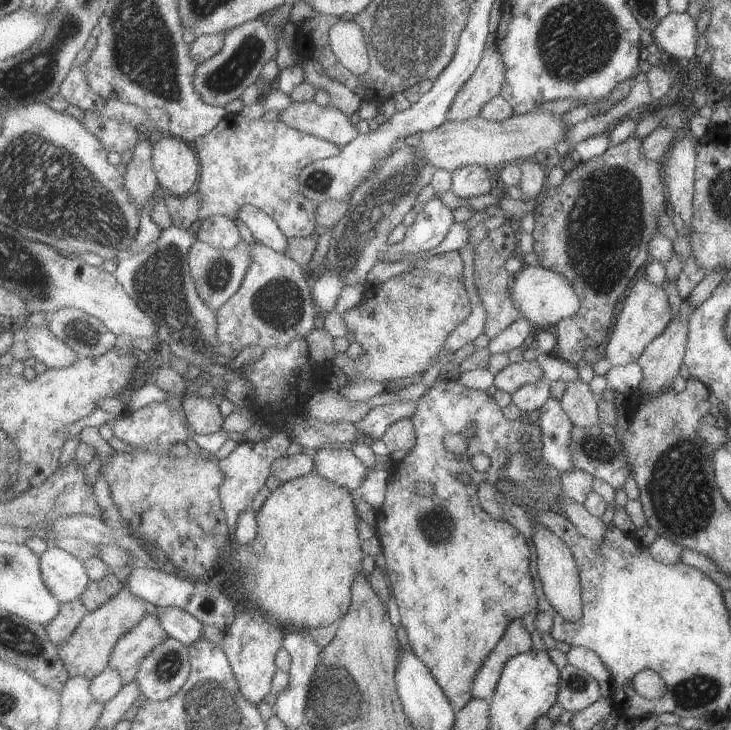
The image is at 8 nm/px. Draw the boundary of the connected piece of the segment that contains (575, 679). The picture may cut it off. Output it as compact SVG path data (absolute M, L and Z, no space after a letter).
M567 663L560 671L556 703L563 711L577 713L600 699L600 690L601 686L592 675Z

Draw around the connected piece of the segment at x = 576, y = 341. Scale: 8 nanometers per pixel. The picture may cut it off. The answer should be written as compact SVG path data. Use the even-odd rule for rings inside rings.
M631 136L617 146L609 146L600 156L573 166L559 186L546 185L541 202L532 211L535 220L532 252L539 266L563 276L580 303L574 316L559 320L552 329L557 340L554 355L563 361L576 364L583 347L605 346L612 330L613 309L625 290L625 274L632 278L647 260L648 243L658 228L658 217L669 211L660 176L661 161L644 160L639 153L640 142Z

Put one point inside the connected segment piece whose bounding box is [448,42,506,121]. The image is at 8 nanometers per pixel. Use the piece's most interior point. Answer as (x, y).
(486, 82)

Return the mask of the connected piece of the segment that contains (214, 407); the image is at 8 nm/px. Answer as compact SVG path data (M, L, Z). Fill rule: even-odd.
M191 395L182 405L188 424L197 435L214 434L224 429L226 418L223 418L218 401L214 398Z

